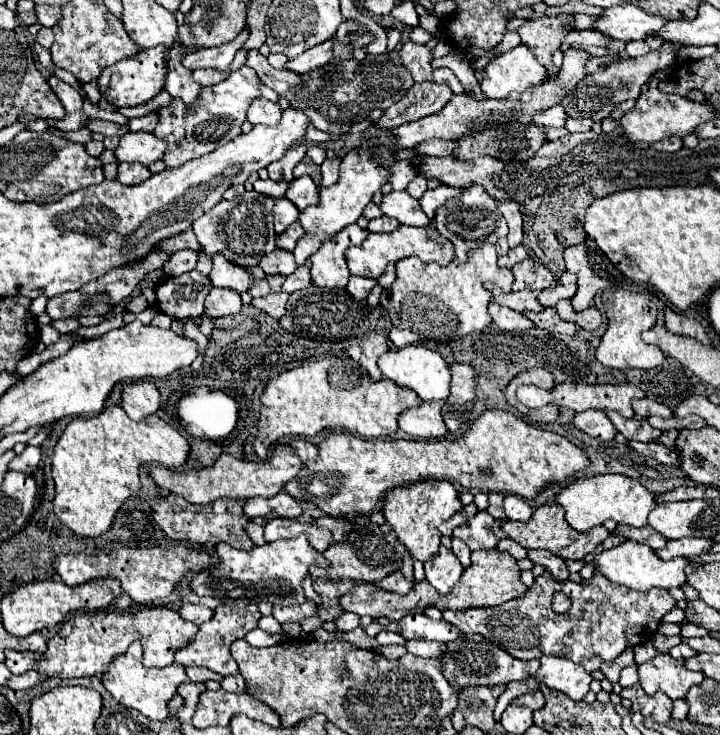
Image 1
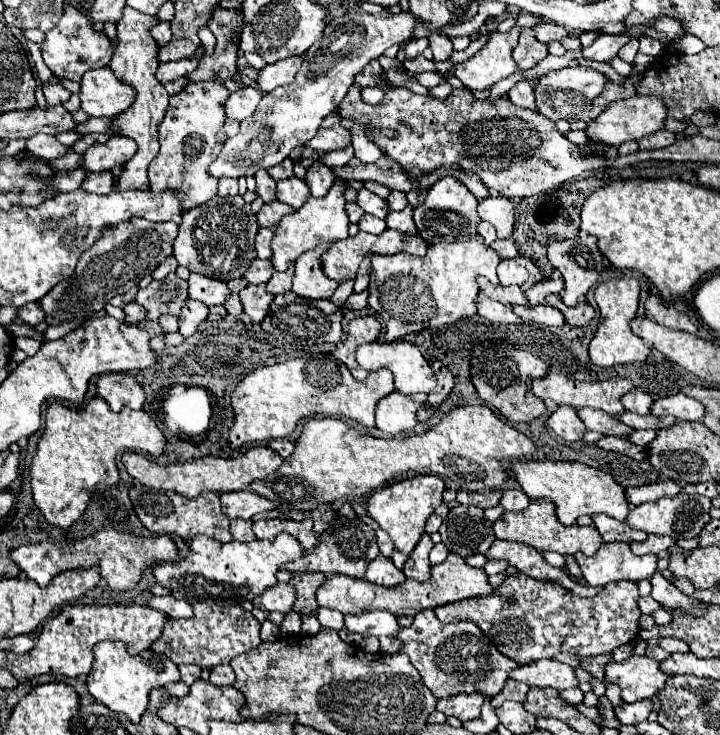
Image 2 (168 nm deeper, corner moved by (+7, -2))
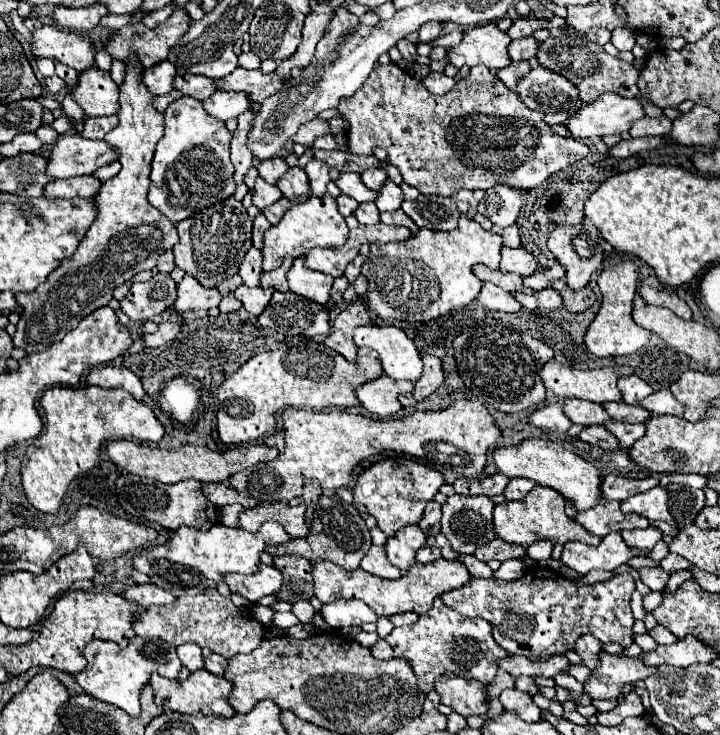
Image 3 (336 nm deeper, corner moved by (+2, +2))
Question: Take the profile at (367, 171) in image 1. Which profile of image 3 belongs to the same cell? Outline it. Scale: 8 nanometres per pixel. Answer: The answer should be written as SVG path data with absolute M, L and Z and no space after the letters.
M331 194L325 196L311 196L301 204L291 206L279 224L271 226L265 232L265 246L263 246L263 270L275 270L283 264L283 258L289 254L293 258L305 256L315 246L341 246L347 242L349 228L345 224L345 216L339 212L337 202Z

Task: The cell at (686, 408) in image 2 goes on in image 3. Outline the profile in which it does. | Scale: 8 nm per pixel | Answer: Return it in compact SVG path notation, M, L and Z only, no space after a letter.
M659 390L653 392L649 398L645 398L639 406L647 408L653 414L673 414L673 416L683 416L685 406L671 394L671 390Z

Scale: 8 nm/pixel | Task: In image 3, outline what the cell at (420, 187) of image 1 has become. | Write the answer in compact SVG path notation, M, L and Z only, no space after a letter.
M387 180L385 186L379 190L379 196L377 196L377 202L375 204L377 204L379 212L399 210L401 204L403 204L403 192L401 192L401 188L395 182Z

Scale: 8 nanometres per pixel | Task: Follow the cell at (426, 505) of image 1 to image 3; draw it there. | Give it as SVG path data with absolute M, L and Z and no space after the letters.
M389 454L385 460L369 466L365 472L359 474L359 480L353 488L355 502L363 504L371 516L377 518L379 528L387 536L395 536L407 524L419 524L425 504L433 500L439 488L445 484L441 472L427 468L419 460L405 458L399 454Z

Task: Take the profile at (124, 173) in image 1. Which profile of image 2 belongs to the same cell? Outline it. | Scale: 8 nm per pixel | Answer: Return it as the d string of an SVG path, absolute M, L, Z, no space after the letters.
M100 172L100 174L88 174L82 190L88 190L92 194L108 194L114 188L114 174L112 172Z

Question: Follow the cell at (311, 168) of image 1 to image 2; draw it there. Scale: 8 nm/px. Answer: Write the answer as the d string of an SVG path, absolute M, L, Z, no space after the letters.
M286 158L284 162L272 166L272 170L268 170L268 174L270 174L274 180L282 180L282 178L292 176L292 166L294 166L294 162L292 162L290 158Z

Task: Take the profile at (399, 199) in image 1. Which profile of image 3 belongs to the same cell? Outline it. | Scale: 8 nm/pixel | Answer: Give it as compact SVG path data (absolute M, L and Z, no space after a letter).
M341 174L341 178L335 182L339 186L339 190L351 198L355 198L357 202L375 202L377 198L377 190L371 190L369 186L363 184L361 176L359 174Z

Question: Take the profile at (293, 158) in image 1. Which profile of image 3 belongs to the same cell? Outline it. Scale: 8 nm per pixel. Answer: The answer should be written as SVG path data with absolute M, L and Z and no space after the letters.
M257 178L257 182L255 182L255 194L253 194L253 204L259 206L259 210L263 210L265 206L277 202L281 196L283 194L281 194L281 190L275 184L269 184L263 178Z

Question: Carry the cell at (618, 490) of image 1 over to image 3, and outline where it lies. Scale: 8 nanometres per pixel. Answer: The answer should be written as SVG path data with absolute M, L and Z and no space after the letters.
M543 438L525 440L519 446L497 448L493 452L493 460L495 460L497 468L501 470L501 474L505 474L509 478L529 478L529 480L535 480L539 486L549 486L549 488L557 490L567 502L573 504L573 508L577 512L597 506L599 500L603 498L603 492L601 492L603 476L601 476L601 472L591 462L587 462L581 456L565 450L561 444L549 442Z

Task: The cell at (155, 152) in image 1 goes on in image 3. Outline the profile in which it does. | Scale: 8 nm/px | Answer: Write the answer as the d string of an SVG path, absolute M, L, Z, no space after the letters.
M65 134L51 150L49 174L55 180L93 174L97 168L115 162L119 158L117 154L117 148L105 140L87 140L79 134Z

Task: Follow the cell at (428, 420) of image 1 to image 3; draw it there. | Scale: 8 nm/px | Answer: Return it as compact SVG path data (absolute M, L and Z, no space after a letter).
M381 376L361 386L361 390L357 390L357 398L361 398L361 404L371 414L379 416L381 420L389 420L389 418L397 418L397 414L403 408L399 404L399 396L411 392L413 392L413 382Z

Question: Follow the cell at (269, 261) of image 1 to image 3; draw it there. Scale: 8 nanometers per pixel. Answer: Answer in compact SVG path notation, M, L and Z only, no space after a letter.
M251 248L245 256L245 260L241 262L243 266L239 268L239 276L243 278L243 282L247 286L259 286L261 274L263 274L263 252L257 248Z

